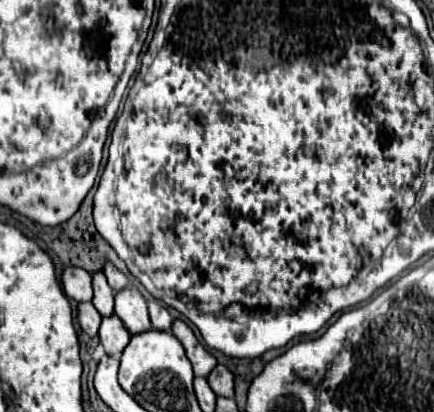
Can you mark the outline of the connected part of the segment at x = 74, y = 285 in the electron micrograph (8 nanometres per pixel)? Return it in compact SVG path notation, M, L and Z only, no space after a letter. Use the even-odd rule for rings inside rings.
M67 266L63 270L63 290L69 298L77 302L91 302L93 300L93 284L91 284L91 274L85 272L83 268L73 268Z

